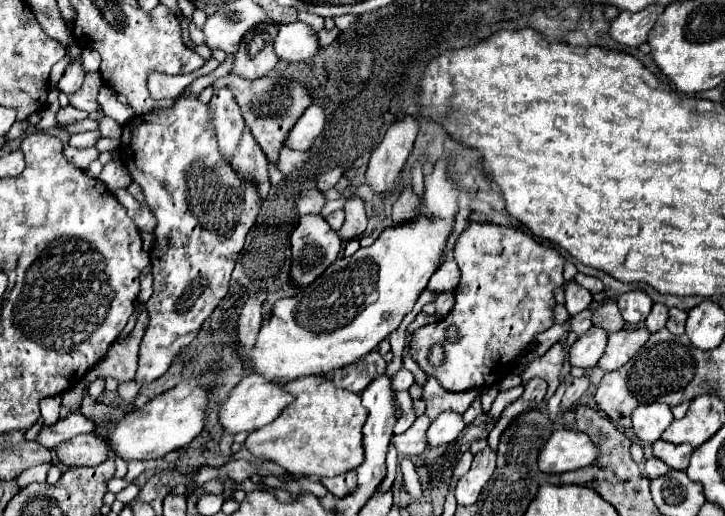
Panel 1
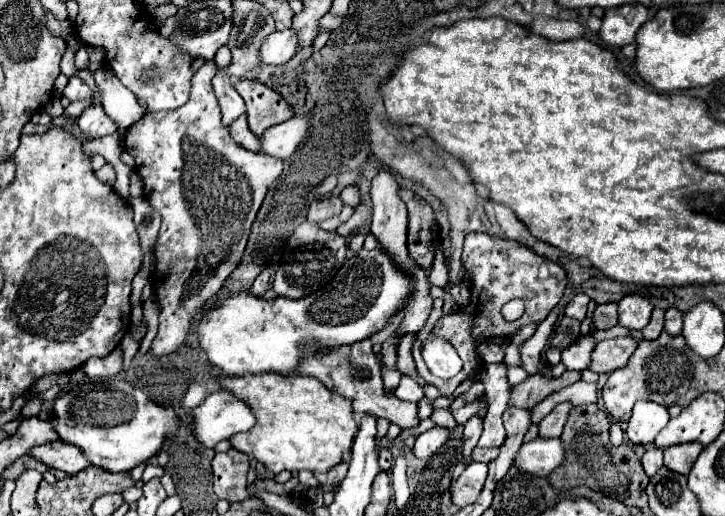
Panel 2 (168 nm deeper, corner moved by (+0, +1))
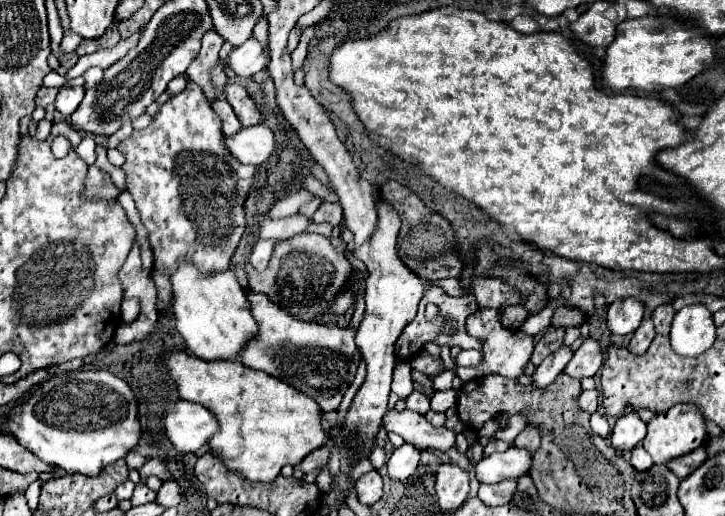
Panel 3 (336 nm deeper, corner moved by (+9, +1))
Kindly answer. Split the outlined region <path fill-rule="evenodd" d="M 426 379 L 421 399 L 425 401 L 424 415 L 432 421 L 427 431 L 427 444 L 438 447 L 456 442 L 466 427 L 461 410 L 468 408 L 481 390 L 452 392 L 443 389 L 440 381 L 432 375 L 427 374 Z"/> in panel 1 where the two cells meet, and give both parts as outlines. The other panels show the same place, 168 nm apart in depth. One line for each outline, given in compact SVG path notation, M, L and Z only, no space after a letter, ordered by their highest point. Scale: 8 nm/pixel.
M427 374L427 381L422 388L423 397L425 401L425 413L430 421L437 419L439 414L443 411L459 409L463 410L472 404L476 396L480 395L480 389L474 389L467 392L452 392L443 389L440 381L435 377Z
M459 409L443 411L431 422L427 431L427 444L431 447L456 442L466 423Z

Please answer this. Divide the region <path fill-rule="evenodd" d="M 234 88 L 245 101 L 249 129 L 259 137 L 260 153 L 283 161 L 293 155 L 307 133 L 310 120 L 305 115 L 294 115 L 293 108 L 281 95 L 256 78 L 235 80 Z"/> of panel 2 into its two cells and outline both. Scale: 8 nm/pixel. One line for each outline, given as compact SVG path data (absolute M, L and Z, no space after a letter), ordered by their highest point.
M256 78L235 80L234 88L245 101L249 129L258 137L270 126L294 117L290 104Z
M294 115L290 120L270 126L263 132L260 140L260 153L285 161L300 146L310 120L305 115Z

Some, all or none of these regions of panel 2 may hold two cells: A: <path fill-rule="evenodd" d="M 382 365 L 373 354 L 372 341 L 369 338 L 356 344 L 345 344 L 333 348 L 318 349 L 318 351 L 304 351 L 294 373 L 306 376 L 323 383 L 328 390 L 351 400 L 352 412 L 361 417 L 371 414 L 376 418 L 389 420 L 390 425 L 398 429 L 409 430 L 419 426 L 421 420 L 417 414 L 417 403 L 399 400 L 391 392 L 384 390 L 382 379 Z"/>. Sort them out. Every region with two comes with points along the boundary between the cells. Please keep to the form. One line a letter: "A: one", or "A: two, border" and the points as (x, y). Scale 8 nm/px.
A: one

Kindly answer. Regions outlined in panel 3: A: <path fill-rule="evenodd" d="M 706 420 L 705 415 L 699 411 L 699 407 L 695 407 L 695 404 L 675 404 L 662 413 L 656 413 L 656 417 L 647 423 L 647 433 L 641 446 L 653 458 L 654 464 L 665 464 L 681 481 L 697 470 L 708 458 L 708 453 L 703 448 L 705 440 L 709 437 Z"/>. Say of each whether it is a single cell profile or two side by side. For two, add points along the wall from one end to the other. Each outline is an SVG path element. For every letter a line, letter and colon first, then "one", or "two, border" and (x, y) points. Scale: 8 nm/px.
A: two, border (702, 446), (695, 447), (691, 451), (687, 451), (675, 458), (670, 458), (664, 463)

